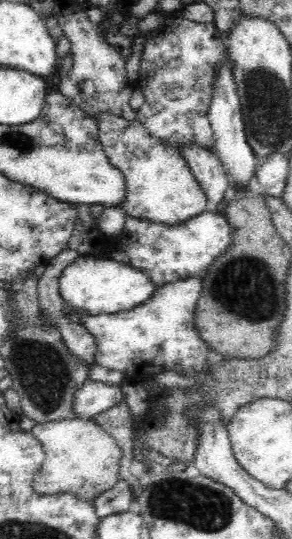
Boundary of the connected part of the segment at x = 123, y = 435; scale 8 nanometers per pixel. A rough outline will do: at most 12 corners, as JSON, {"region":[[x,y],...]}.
{"region":[[112,407],[90,420],[120,446],[118,480],[130,485],[134,500],[143,482],[131,474],[135,439],[129,407]]}

